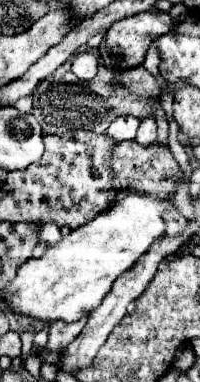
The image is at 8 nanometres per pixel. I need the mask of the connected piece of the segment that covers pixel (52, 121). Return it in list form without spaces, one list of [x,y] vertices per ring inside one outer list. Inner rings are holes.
[[[73,59],[65,61],[55,71],[55,77],[53,81],[49,81],[47,91],[39,89],[37,93],[33,93],[33,115],[45,133],[63,135],[65,131],[73,131],[73,129],[105,133],[115,117],[135,115],[143,119],[151,115],[147,99],[149,97],[157,99],[161,89],[155,77],[143,65],[131,69],[109,69],[105,65],[99,65],[97,75],[91,81],[77,79],[75,73],[71,71],[71,65]]]

